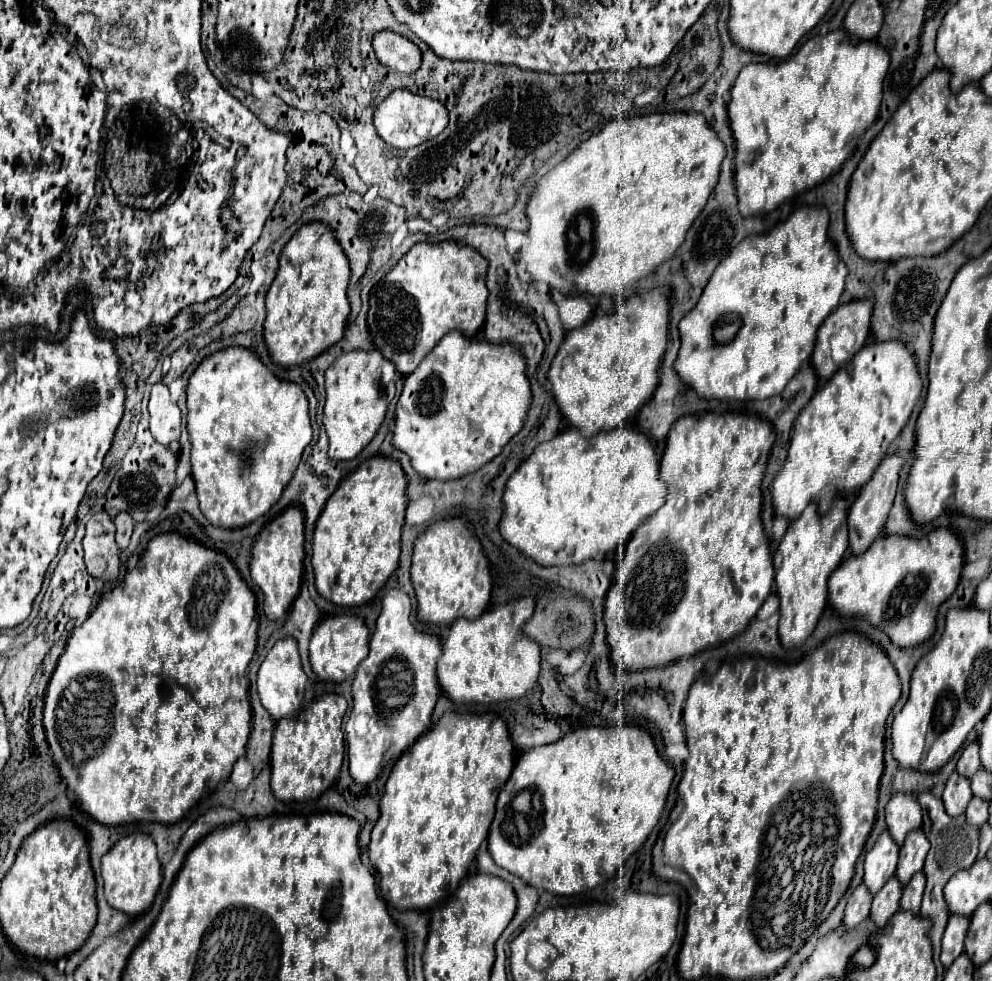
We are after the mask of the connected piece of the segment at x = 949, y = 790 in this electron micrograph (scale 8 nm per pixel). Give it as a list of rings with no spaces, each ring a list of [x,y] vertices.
[[[953,772],[951,778],[947,780],[947,786],[943,792],[943,804],[947,808],[947,814],[949,816],[961,816],[971,798],[973,798],[973,794],[971,794],[969,780],[965,776]]]

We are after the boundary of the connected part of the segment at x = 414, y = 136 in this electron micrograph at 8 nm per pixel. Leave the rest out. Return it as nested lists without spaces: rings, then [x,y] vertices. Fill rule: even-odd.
[[[389,96],[375,108],[375,128],[379,136],[393,148],[413,148],[437,134],[447,126],[447,110],[441,102],[389,102]]]

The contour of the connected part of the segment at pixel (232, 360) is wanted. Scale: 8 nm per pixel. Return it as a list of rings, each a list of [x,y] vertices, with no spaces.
[[[225,348],[219,350],[215,354],[211,354],[209,358],[205,358],[197,370],[191,374],[189,384],[187,384],[187,408],[189,408],[189,416],[187,416],[187,428],[189,428],[189,436],[191,436],[191,476],[195,480],[197,486],[197,496],[201,502],[201,512],[205,514],[205,518],[219,528],[243,528],[247,524],[251,524],[253,520],[261,518],[263,514],[269,512],[269,508],[279,500],[283,488],[289,484],[289,480],[293,478],[293,472],[297,470],[297,464],[301,460],[301,454],[305,450],[305,446],[311,442],[313,438],[313,430],[311,430],[311,420],[309,420],[309,412],[307,412],[307,396],[301,390],[299,384],[293,382],[285,382],[279,380],[277,376],[273,376],[259,360],[259,356],[255,352],[251,352],[249,348]]]

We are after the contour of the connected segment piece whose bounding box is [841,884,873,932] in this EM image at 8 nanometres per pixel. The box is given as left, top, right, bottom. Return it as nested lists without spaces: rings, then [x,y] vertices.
[[[861,884],[853,890],[853,894],[849,896],[849,902],[845,906],[845,916],[841,920],[845,932],[851,932],[857,924],[861,924],[869,916],[871,900],[873,900],[873,896],[867,892],[865,884]]]

